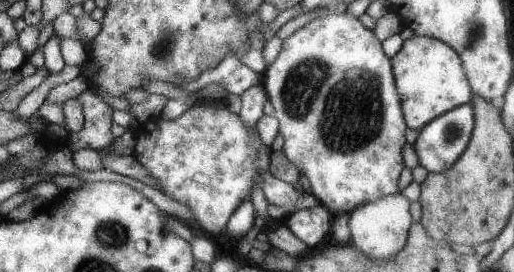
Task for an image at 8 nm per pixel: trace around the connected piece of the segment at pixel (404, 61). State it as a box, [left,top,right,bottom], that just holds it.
[392,34,473,131]

